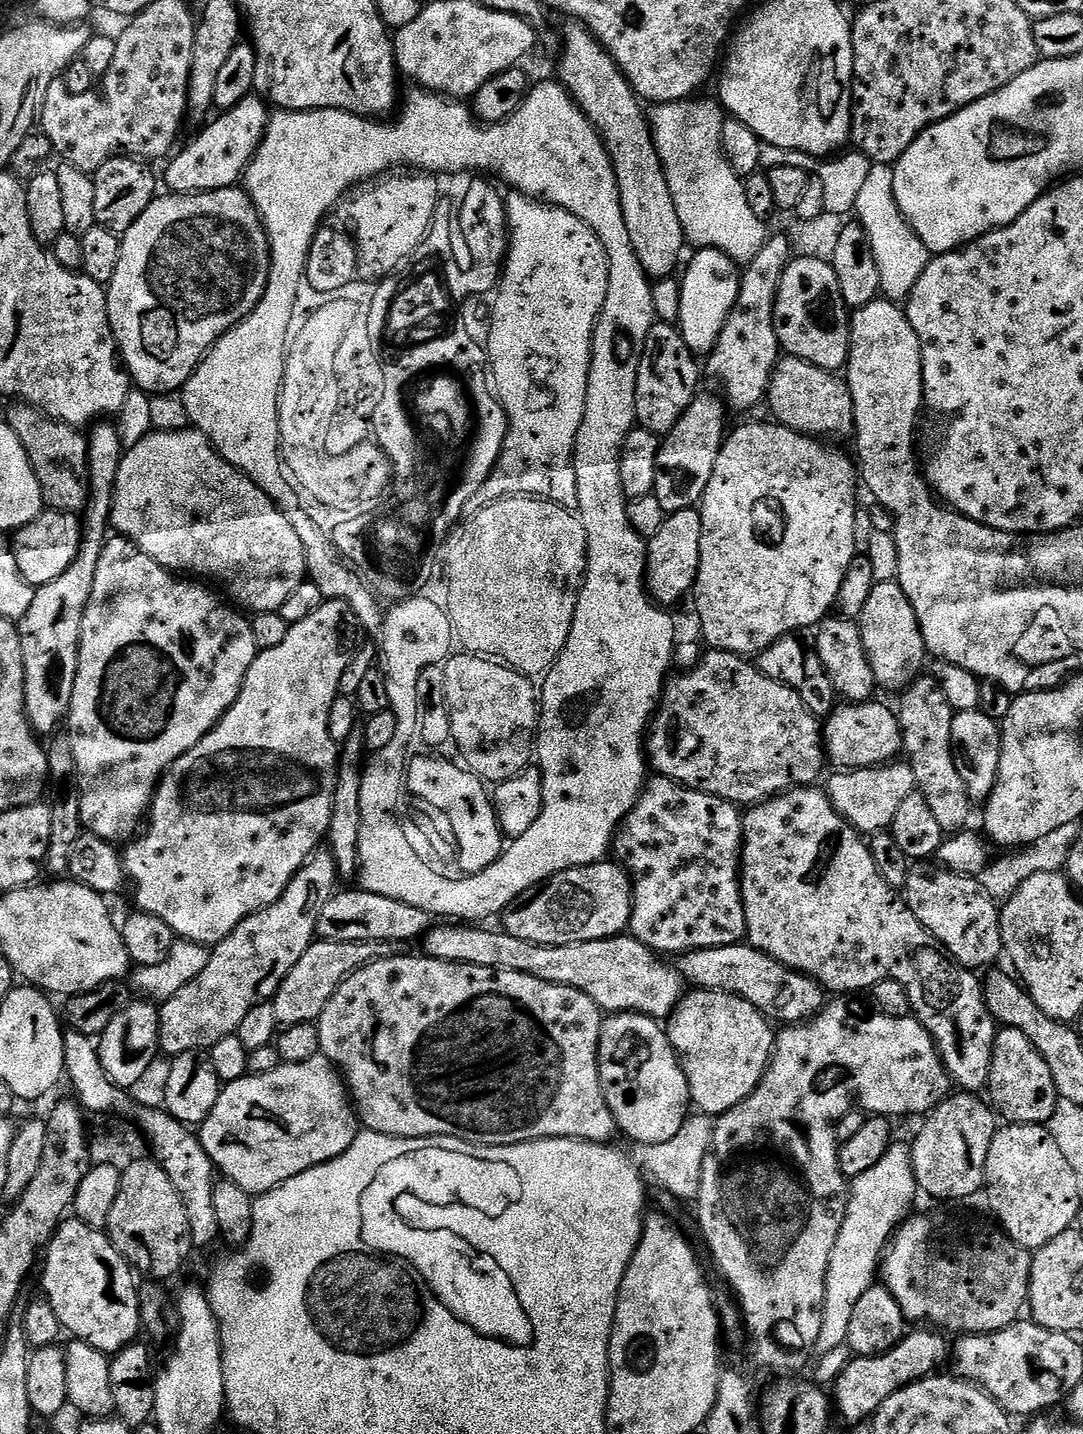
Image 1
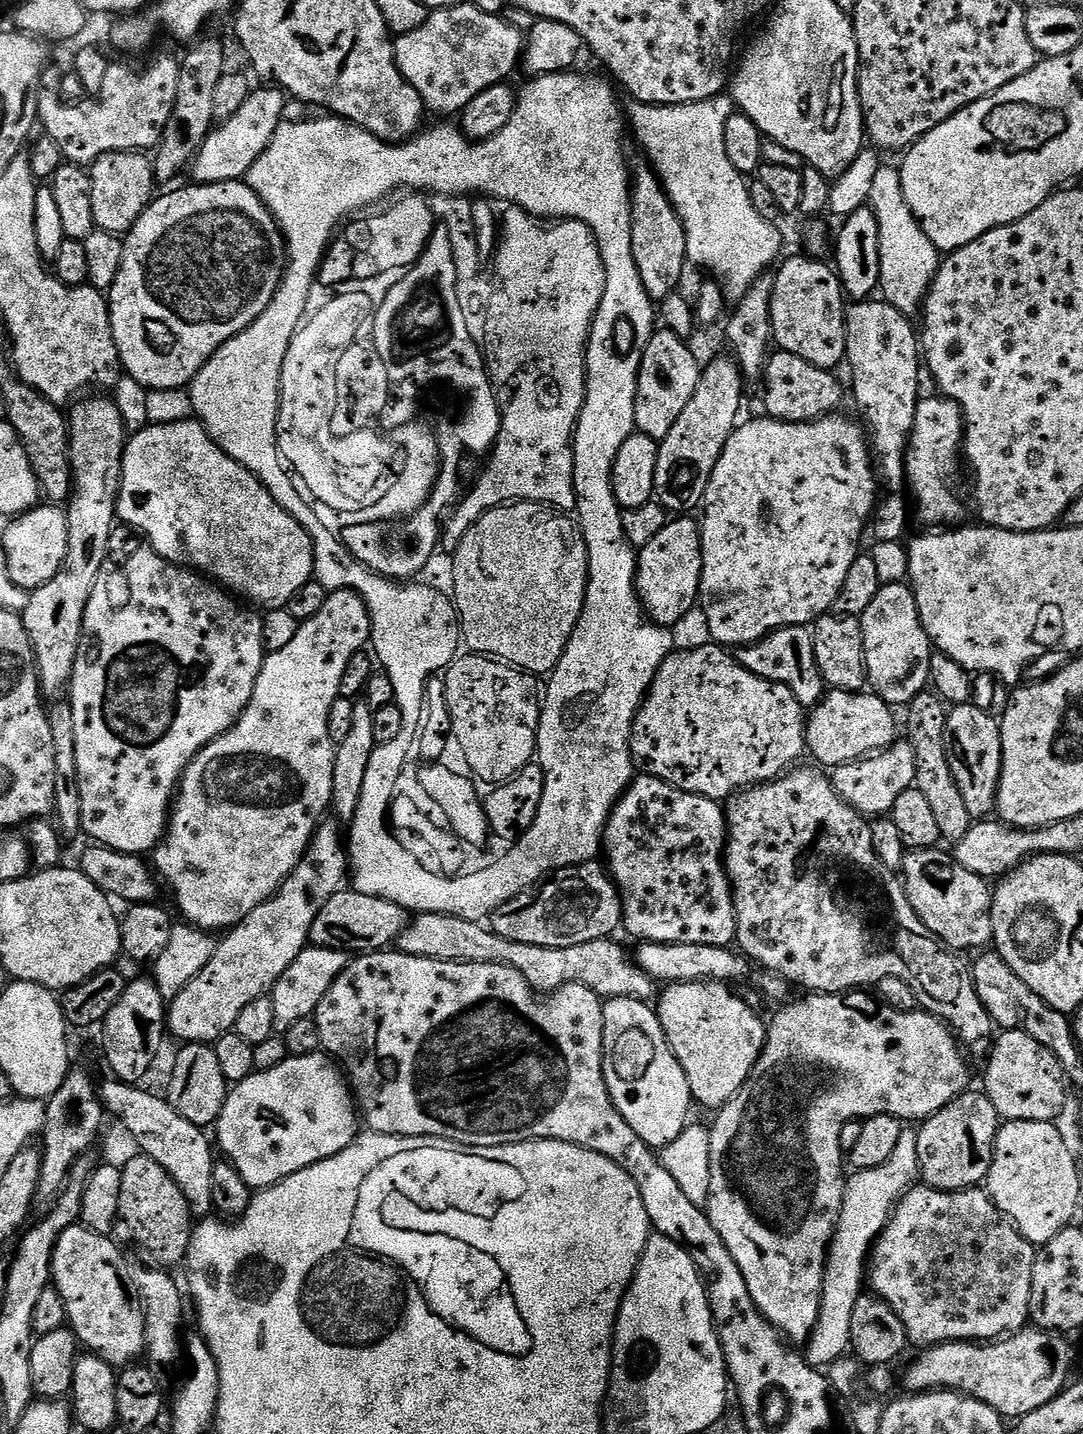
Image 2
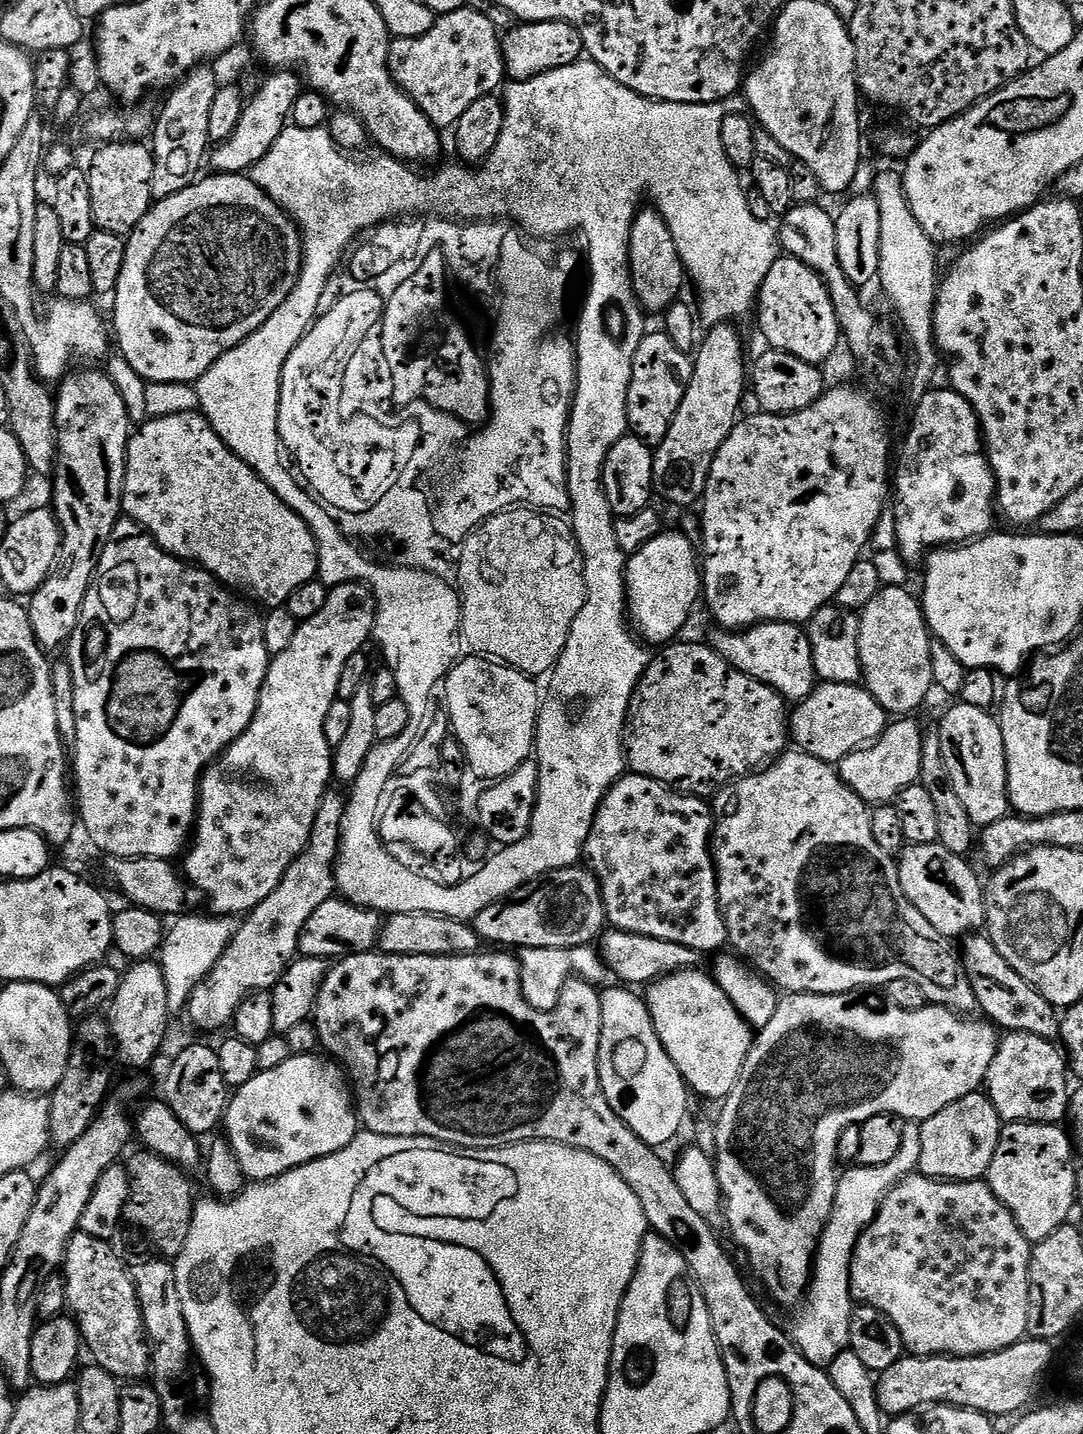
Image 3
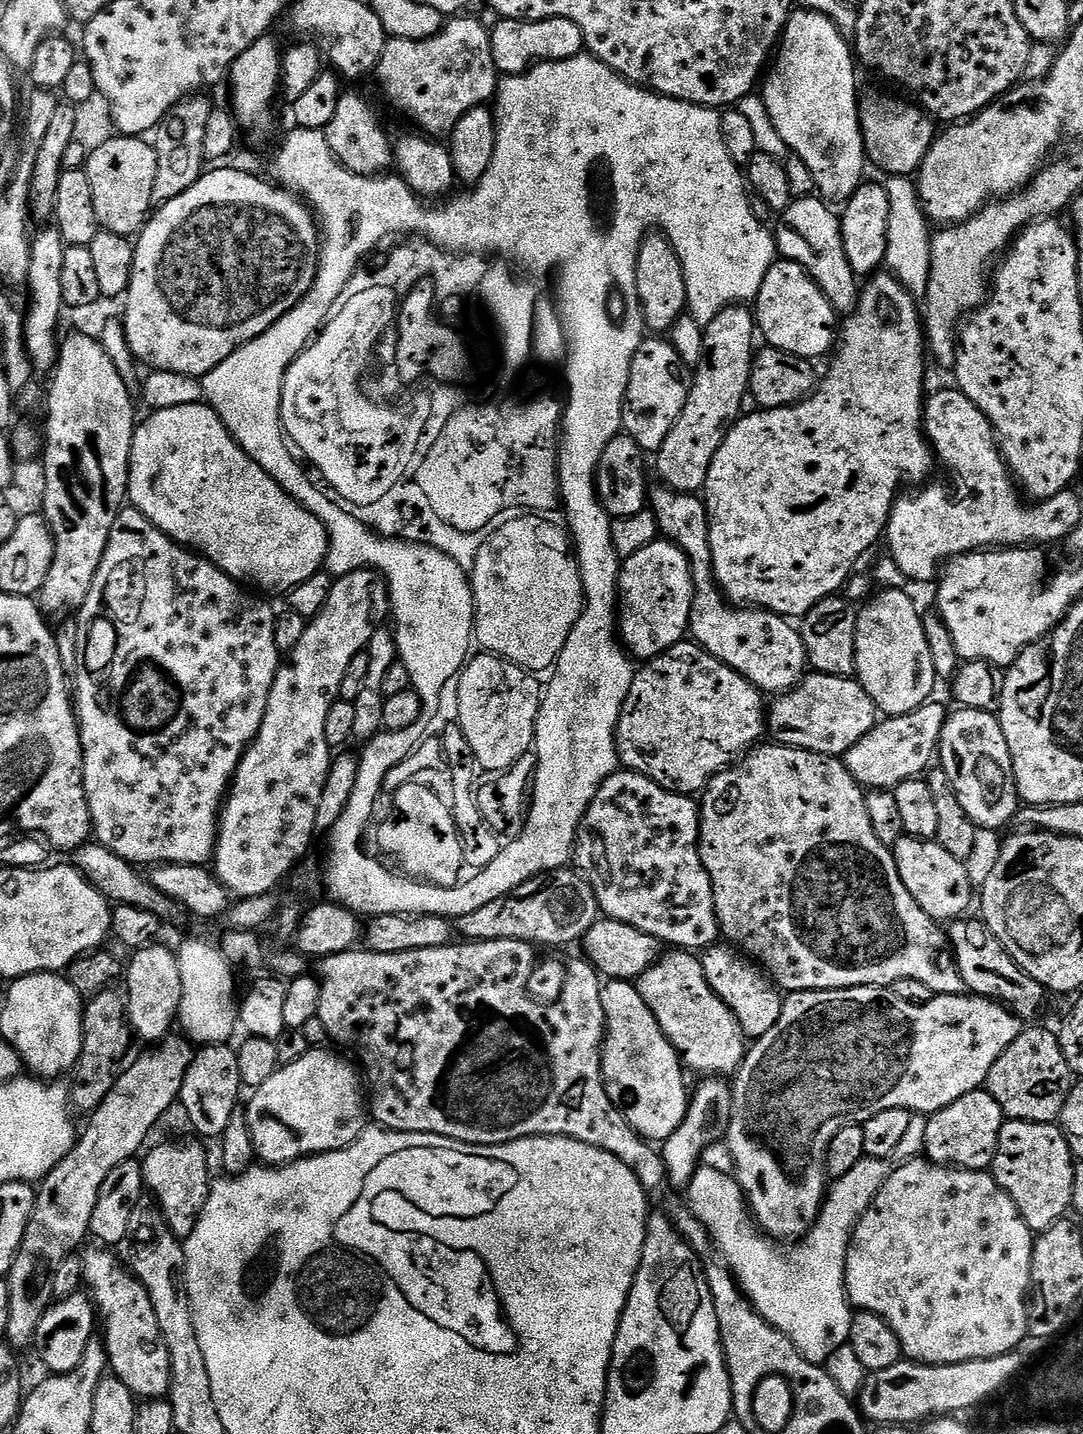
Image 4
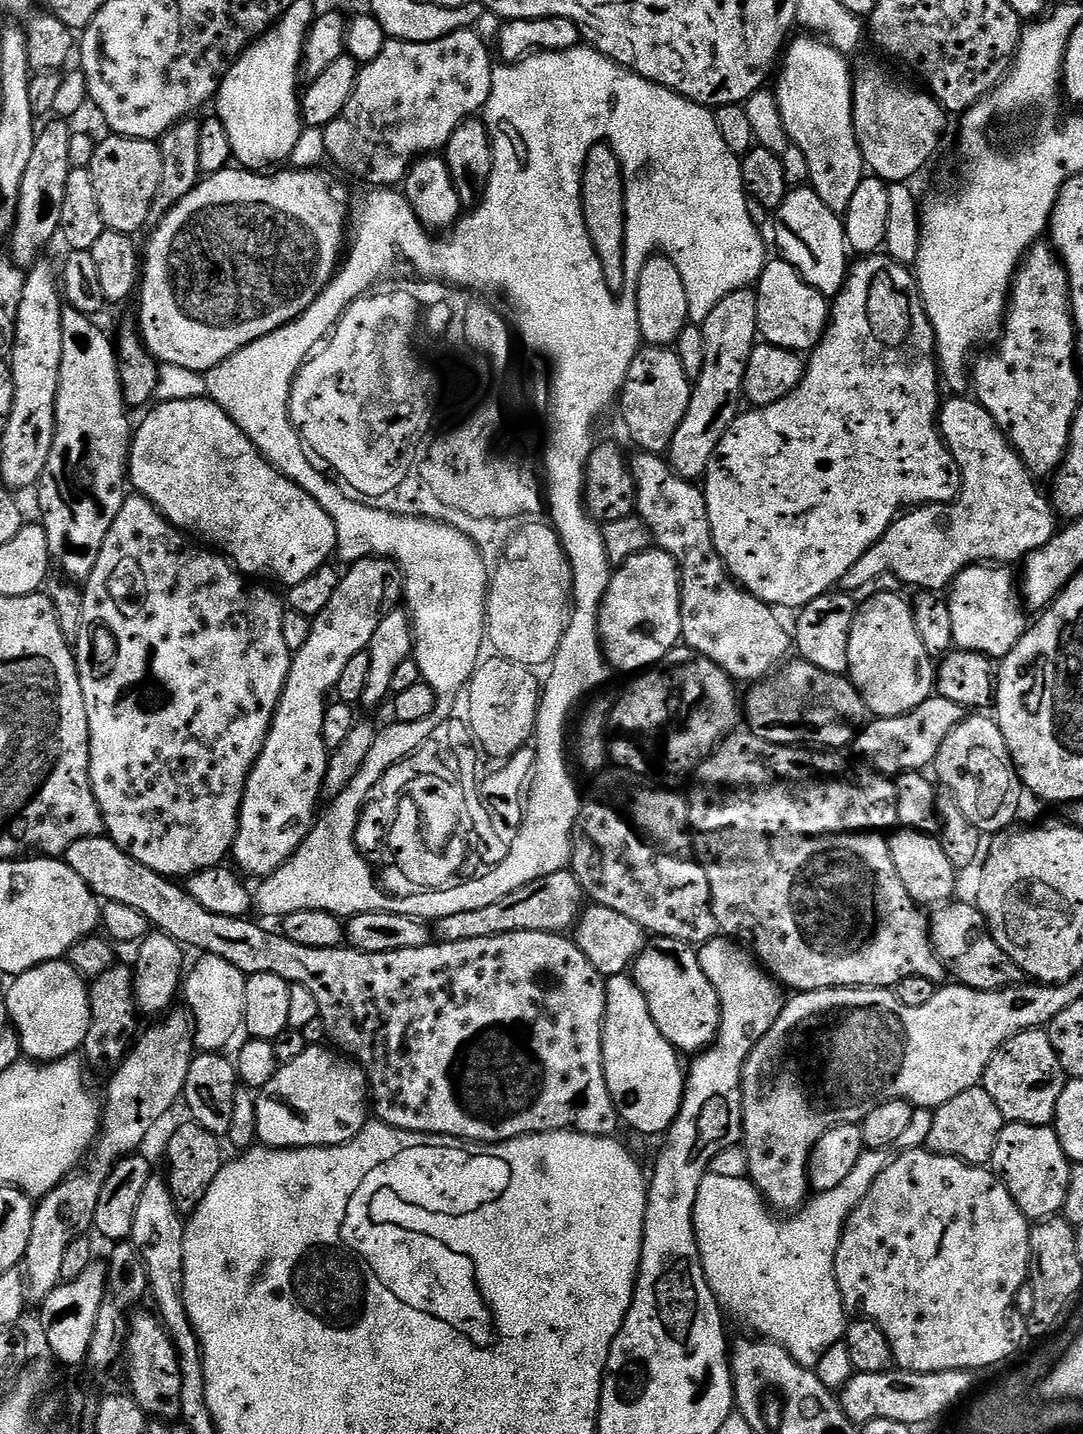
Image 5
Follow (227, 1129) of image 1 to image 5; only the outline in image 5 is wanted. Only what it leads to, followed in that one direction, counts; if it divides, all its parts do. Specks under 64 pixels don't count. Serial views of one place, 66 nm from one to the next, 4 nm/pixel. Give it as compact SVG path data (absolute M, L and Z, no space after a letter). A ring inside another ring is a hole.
M310 1046L294 1062L280 1064L274 1078L256 1096L256 1139L269 1148L347 1144L369 1120L368 1075L355 1059L328 1046Z

